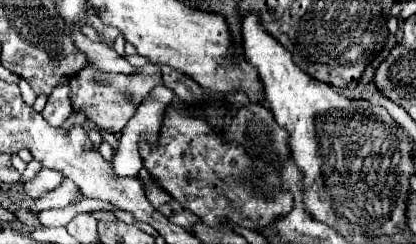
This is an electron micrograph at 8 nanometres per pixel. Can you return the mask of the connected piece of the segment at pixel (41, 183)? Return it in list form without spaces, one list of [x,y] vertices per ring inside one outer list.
[[[41,169],[35,179],[23,183],[23,191],[25,191],[31,199],[37,199],[37,197],[53,191],[61,181],[63,181],[61,173],[57,173],[57,171],[53,171],[53,169]]]

